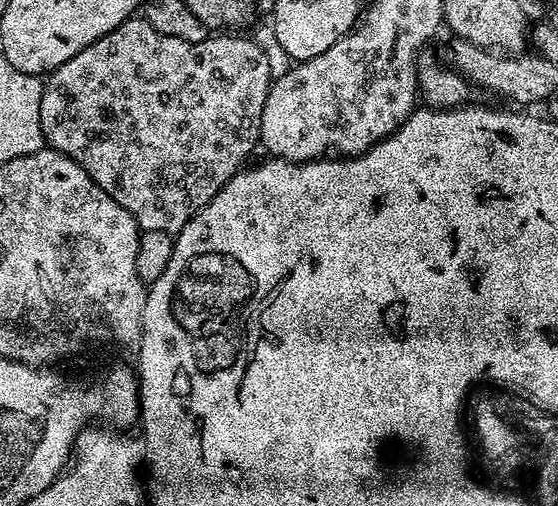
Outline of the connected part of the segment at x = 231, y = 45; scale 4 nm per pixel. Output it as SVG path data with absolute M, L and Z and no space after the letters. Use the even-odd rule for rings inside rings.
M132 16L125 19L113 32L98 38L89 48L77 52L77 56L65 60L65 64L50 71L48 78L51 79L46 79L41 96L44 143L50 149L72 158L81 168L85 168L85 172L98 186L105 188L105 192L109 192L109 196L113 196L113 200L117 200L117 204L121 204L125 212L134 216L140 231L152 230L178 235L179 230L185 228L187 221L201 208L205 208L205 204L209 204L209 200L213 200L213 196L217 196L217 192L225 188L228 180L239 173L246 163L243 161L250 156L251 149L260 145L261 112L265 108L265 100L273 81L271 62L257 43L250 42L247 38L223 37L227 36L209 36L203 42L176 40L174 36L165 36L157 32L157 28L153 28L153 24L149 24L146 18Z

